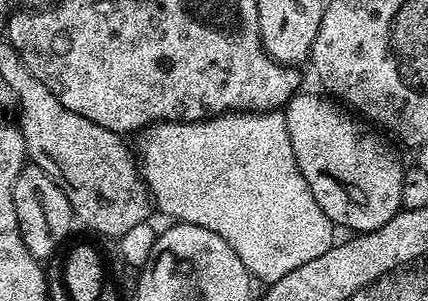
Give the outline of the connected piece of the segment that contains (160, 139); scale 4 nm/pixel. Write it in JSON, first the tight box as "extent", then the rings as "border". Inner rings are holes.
{"extent":[137,110,337,284],"border":[[[268,110],[266,112],[228,112],[219,114],[215,118],[206,118],[204,122],[156,122],[154,126],[144,126],[139,138],[139,150],[137,146],[137,161],[139,173],[142,174],[148,190],[151,192],[151,200],[156,211],[168,214],[175,222],[188,222],[197,224],[201,228],[209,228],[209,232],[217,232],[237,256],[241,256],[241,264],[250,272],[252,279],[263,281],[263,284],[270,284],[281,280],[293,268],[301,268],[308,260],[314,260],[316,256],[322,256],[329,252],[329,248],[337,241],[337,227],[335,223],[321,212],[321,204],[313,200],[313,192],[301,172],[297,168],[297,160],[293,156],[293,144],[289,144],[289,128],[287,127],[286,113],[279,110]]]}

